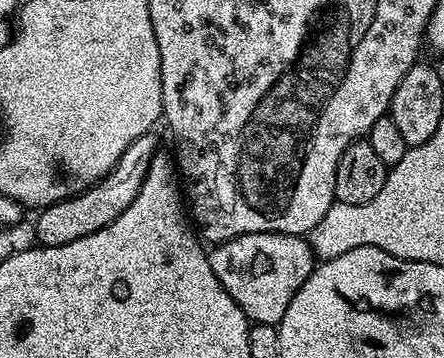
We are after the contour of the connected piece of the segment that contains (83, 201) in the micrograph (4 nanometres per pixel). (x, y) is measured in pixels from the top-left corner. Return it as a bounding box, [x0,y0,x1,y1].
[34,132,161,248]

